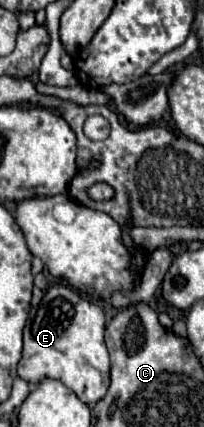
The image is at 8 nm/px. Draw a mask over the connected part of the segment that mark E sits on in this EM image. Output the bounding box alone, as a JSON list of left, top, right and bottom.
[19,285,109,405]

